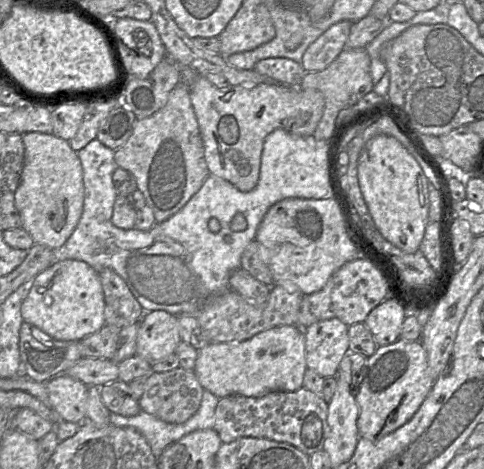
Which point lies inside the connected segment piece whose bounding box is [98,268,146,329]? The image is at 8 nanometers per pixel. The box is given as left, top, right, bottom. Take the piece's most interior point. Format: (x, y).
(121, 309)

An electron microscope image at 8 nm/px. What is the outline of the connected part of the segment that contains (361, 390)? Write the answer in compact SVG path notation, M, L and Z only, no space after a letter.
M400 338L388 346L378 346L375 353L367 358L365 375L355 393L359 406L359 438L379 440L404 425L420 408L434 383L427 353L420 341Z

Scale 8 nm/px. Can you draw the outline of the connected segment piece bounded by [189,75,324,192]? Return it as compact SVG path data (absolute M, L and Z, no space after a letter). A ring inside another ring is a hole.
M198 75L189 90L210 175L230 182L242 192L256 187L264 141L273 130L282 128L294 135L313 136L324 111L321 92L278 83L218 89L206 75Z

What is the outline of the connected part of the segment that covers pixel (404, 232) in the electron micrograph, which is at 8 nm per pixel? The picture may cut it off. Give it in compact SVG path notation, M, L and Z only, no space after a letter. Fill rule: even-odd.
M378 135L363 147L357 167L362 196L383 237L406 253L419 250L429 214L429 181L416 159L395 138Z

